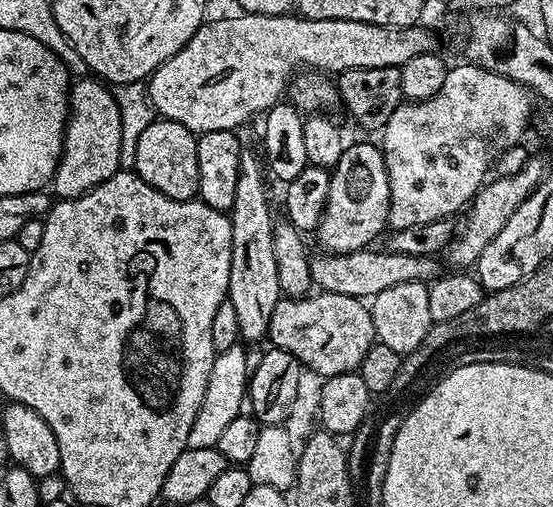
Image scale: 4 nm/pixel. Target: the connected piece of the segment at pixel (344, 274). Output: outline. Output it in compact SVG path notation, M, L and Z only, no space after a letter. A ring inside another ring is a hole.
M376 247L359 249L353 253L337 253L335 255L320 255L311 262L312 280L325 293L350 295L361 299L371 299L378 291L386 291L386 287L398 287L398 283L423 281L431 283L441 276L442 268L436 262L435 256L419 253L379 253Z

